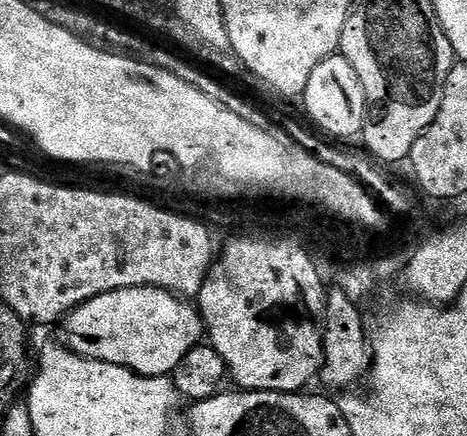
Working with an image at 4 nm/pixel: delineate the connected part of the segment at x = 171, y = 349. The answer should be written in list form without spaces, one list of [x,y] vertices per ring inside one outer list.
[[[127,287],[105,295],[93,295],[81,307],[74,308],[70,314],[64,316],[62,339],[74,353],[87,359],[122,365],[139,375],[168,377],[190,349],[201,346],[206,335],[204,320],[200,318],[199,310],[188,303],[191,302],[187,298],[164,291],[161,287]]]

